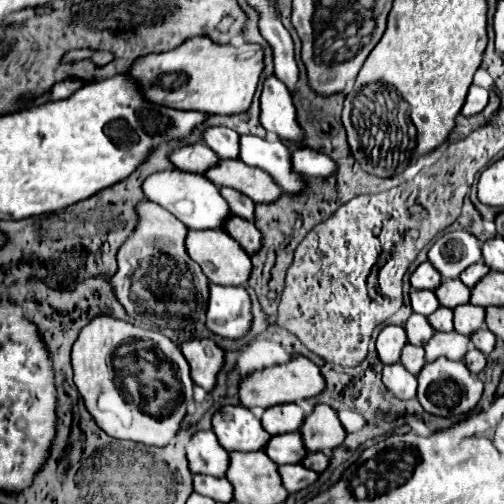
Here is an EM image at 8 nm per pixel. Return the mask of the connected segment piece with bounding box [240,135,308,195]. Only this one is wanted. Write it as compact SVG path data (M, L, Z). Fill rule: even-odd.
M254 135L240 137L240 159L266 171L286 195L300 195L306 191L306 179L292 169L292 151L282 141L268 137L260 139Z

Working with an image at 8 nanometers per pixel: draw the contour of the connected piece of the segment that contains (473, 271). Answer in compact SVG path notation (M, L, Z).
M478 261L472 267L468 267L468 271L464 271L464 275L460 275L460 281L472 289L486 273L488 273L488 267L484 267L484 263Z

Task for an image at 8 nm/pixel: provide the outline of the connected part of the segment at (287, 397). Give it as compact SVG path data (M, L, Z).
M296 355L294 361L290 361L286 365L266 367L262 371L254 371L248 379L244 379L240 385L240 405L248 407L248 409L268 409L274 405L294 403L298 399L318 397L324 389L326 389L326 381L324 381L320 369L310 359Z

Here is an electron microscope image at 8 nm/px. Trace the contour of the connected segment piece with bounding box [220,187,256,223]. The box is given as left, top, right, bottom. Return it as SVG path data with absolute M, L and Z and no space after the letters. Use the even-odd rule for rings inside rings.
M222 187L220 189L220 195L228 201L228 205L232 207L232 213L234 215L238 215L238 217L242 217L246 221L252 221L252 223L256 221L256 213L254 213L256 203L250 197L246 197L240 191L234 191L230 187Z

